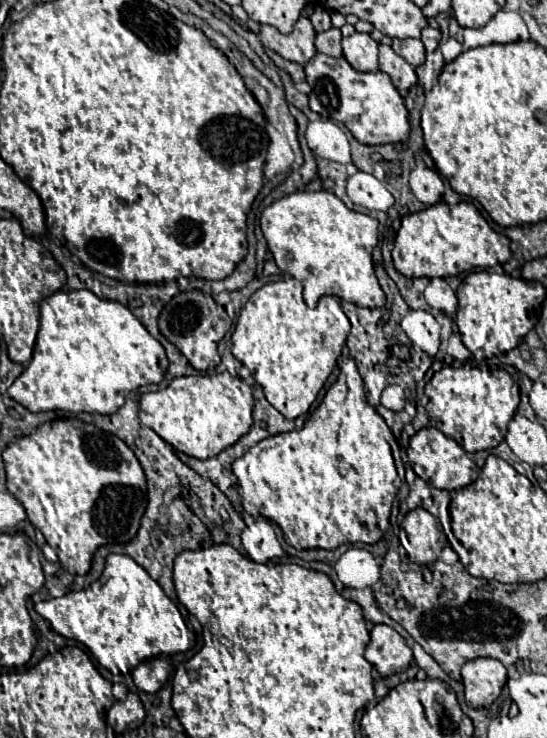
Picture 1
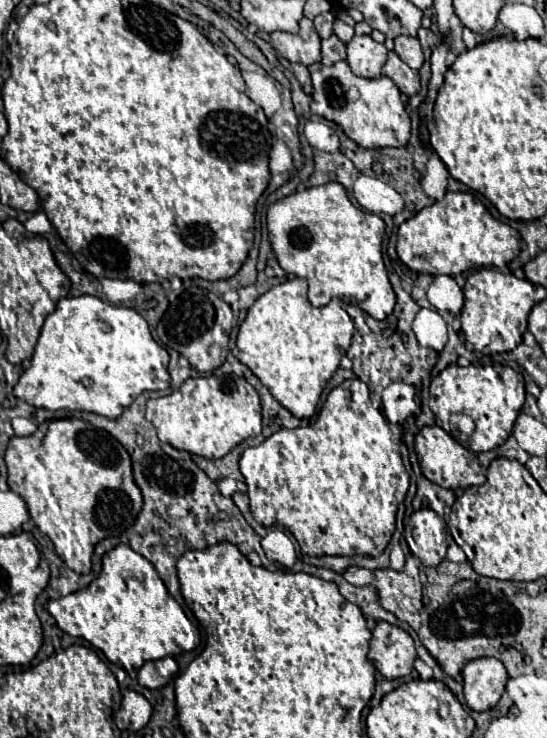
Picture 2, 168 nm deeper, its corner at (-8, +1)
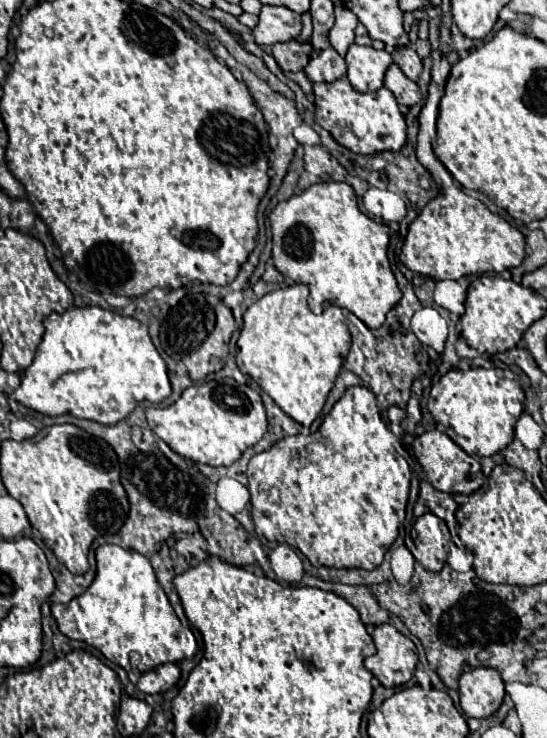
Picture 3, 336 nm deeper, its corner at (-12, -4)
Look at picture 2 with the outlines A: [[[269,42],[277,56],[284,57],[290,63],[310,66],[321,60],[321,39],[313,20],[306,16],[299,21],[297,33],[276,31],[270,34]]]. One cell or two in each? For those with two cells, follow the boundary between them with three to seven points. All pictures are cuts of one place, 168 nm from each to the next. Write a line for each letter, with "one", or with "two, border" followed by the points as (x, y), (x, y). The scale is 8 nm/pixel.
A: one

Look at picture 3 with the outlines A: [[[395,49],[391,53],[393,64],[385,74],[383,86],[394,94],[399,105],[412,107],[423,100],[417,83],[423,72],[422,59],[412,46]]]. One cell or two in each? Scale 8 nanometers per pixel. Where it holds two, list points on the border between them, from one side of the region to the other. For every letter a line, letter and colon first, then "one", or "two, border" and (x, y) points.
A: two, border (393, 63), (411, 79), (416, 81)

